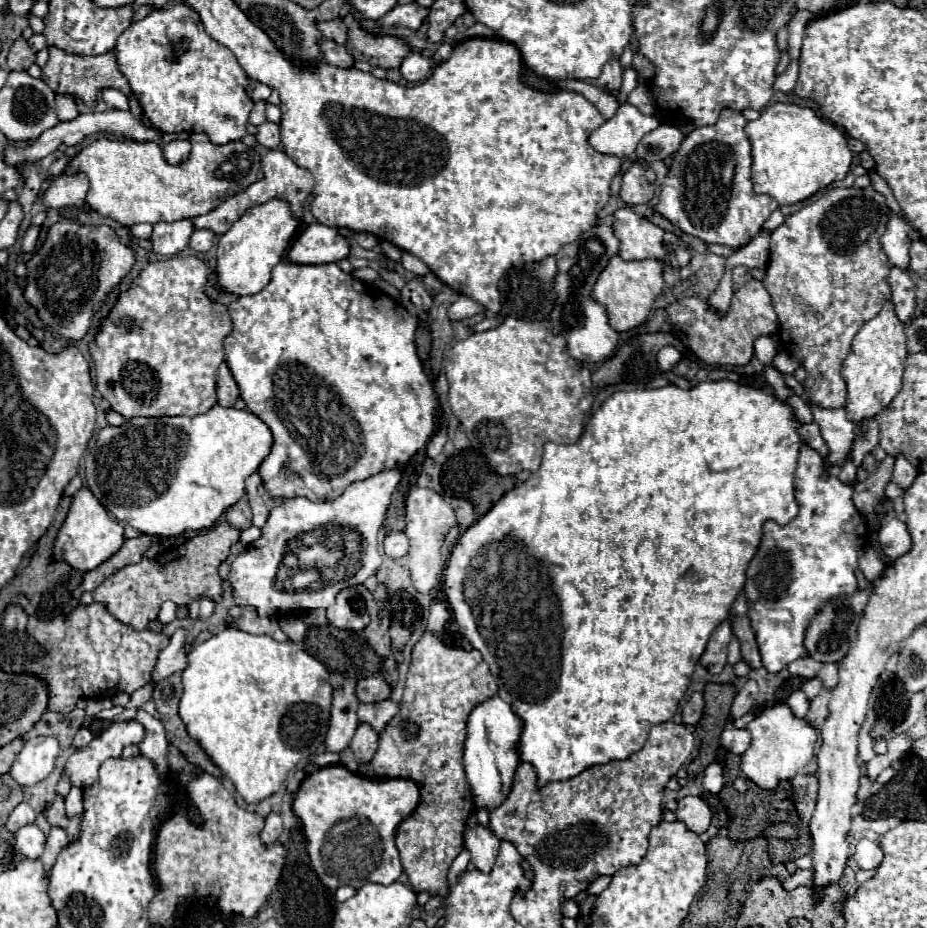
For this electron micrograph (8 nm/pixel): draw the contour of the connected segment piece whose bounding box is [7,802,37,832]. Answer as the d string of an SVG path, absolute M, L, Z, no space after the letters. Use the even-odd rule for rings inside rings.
M23 802L23 804L19 804L19 806L11 812L11 816L9 816L9 820L7 820L7 830L15 832L15 830L19 830L19 826L25 826L25 824L35 822L35 818L37 818L35 810L33 810L29 804Z

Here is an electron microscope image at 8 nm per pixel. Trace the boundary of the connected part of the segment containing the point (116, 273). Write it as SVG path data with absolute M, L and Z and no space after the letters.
M63 220L49 230L47 242L27 262L29 274L27 274L25 298L39 310L41 320L45 322L45 326L49 330L53 330L55 338L81 340L91 326L93 312L101 306L101 300L107 296L107 292L111 292L113 286L127 276L133 262L135 262L133 248L125 248L117 240L117 236L111 228L107 228L107 226L97 226L97 228L95 226L79 226L71 220Z

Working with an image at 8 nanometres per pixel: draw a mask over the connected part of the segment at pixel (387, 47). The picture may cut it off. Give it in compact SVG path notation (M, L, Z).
M353 14L343 18L347 26L347 42L345 48L355 60L369 62L371 66L379 66L385 70L399 68L401 62L409 56L409 44L399 36L377 36L367 32Z

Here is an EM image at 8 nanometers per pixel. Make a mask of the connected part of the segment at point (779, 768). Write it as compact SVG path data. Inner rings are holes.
M787 704L765 708L753 722L747 724L747 730L751 732L753 740L749 750L741 756L741 770L763 790L773 790L781 780L791 780L813 758L817 738L815 728L811 728L805 720L795 718Z

